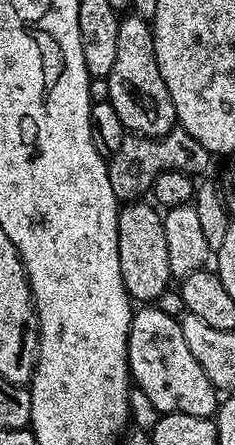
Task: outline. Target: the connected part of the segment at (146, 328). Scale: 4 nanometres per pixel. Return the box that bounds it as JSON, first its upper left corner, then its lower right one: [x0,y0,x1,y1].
[128,305,219,419]

